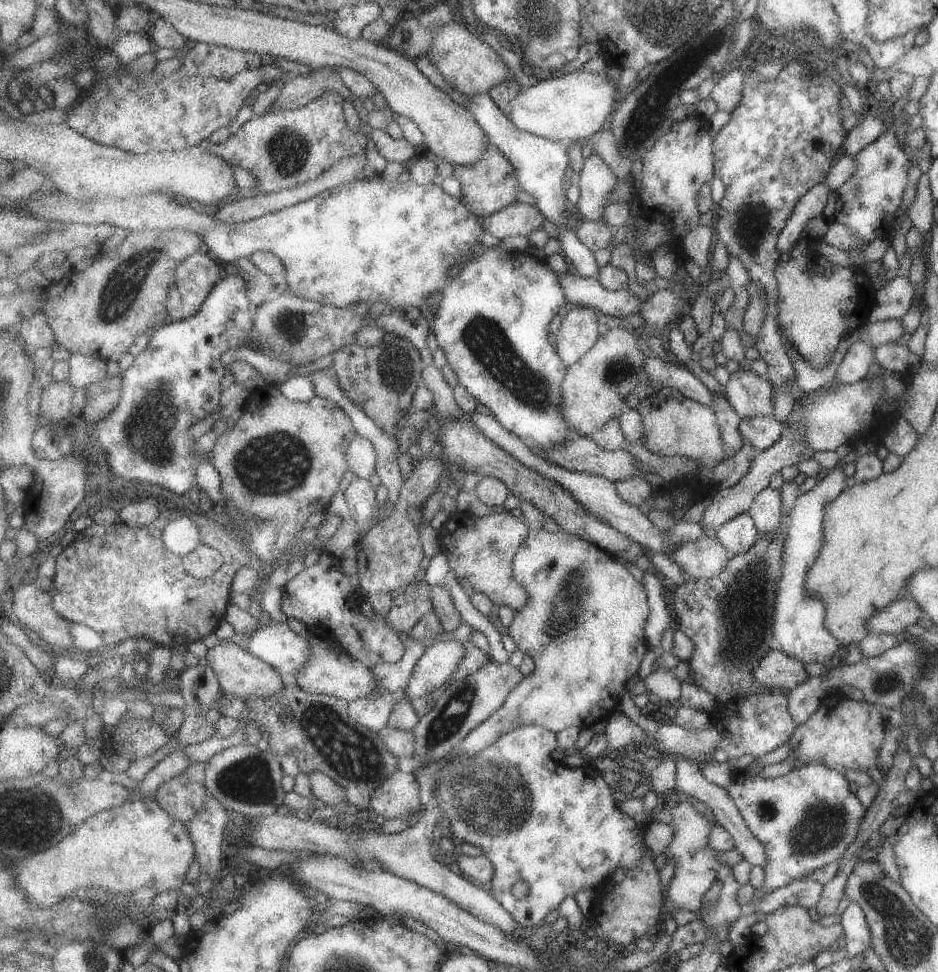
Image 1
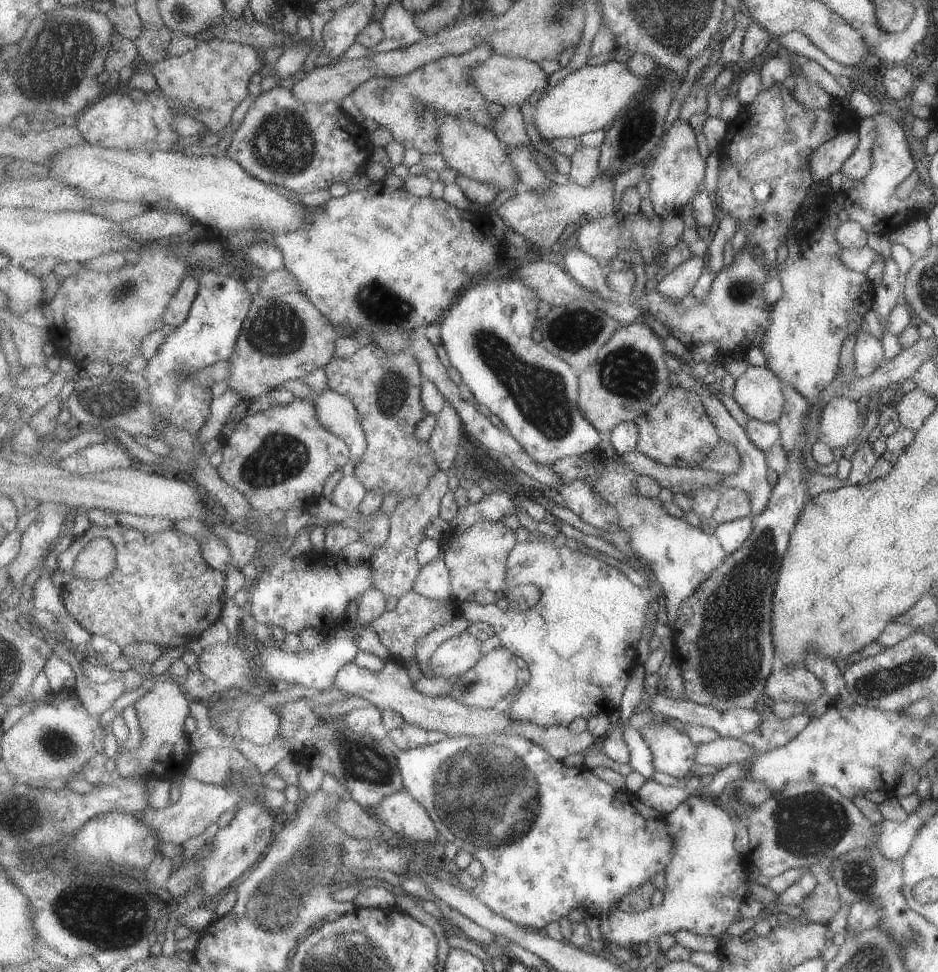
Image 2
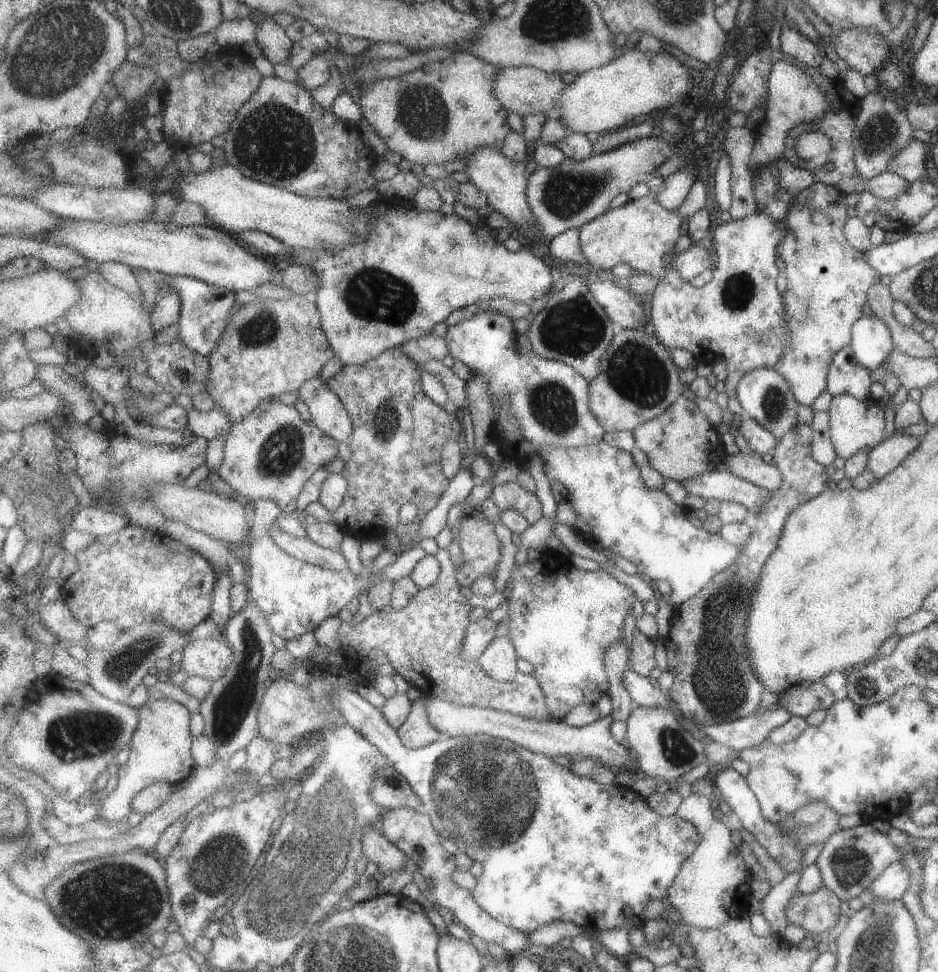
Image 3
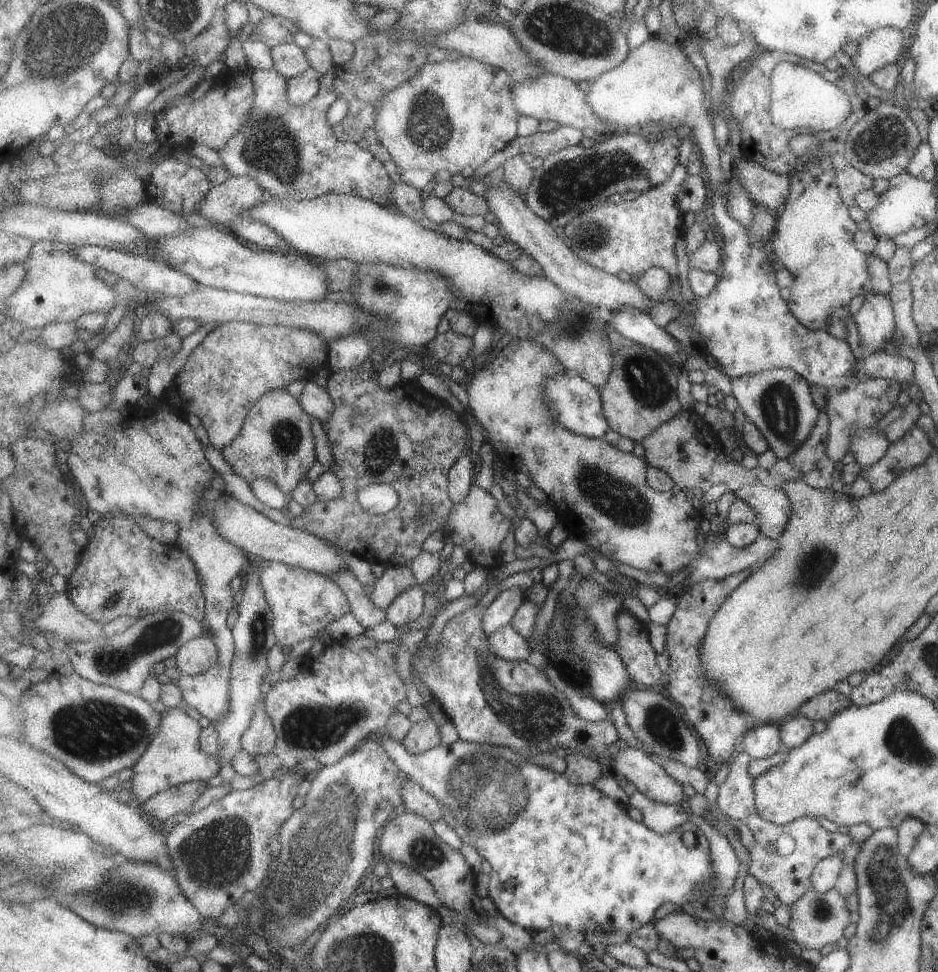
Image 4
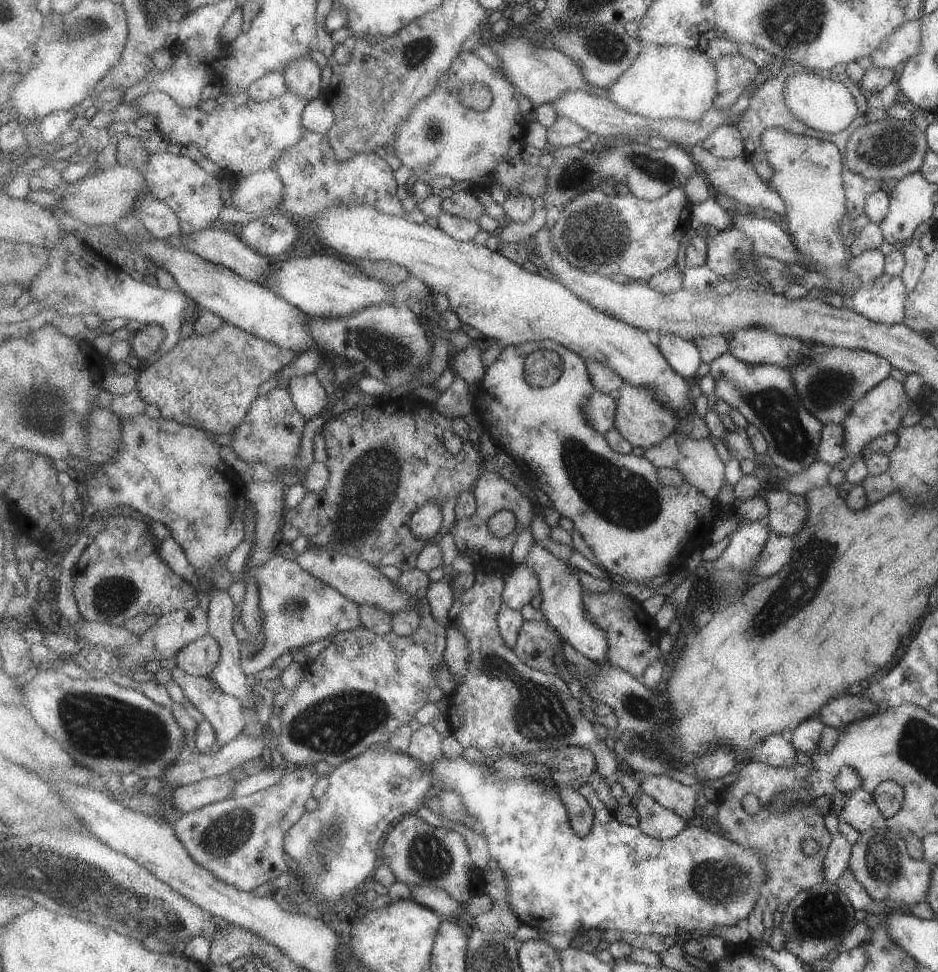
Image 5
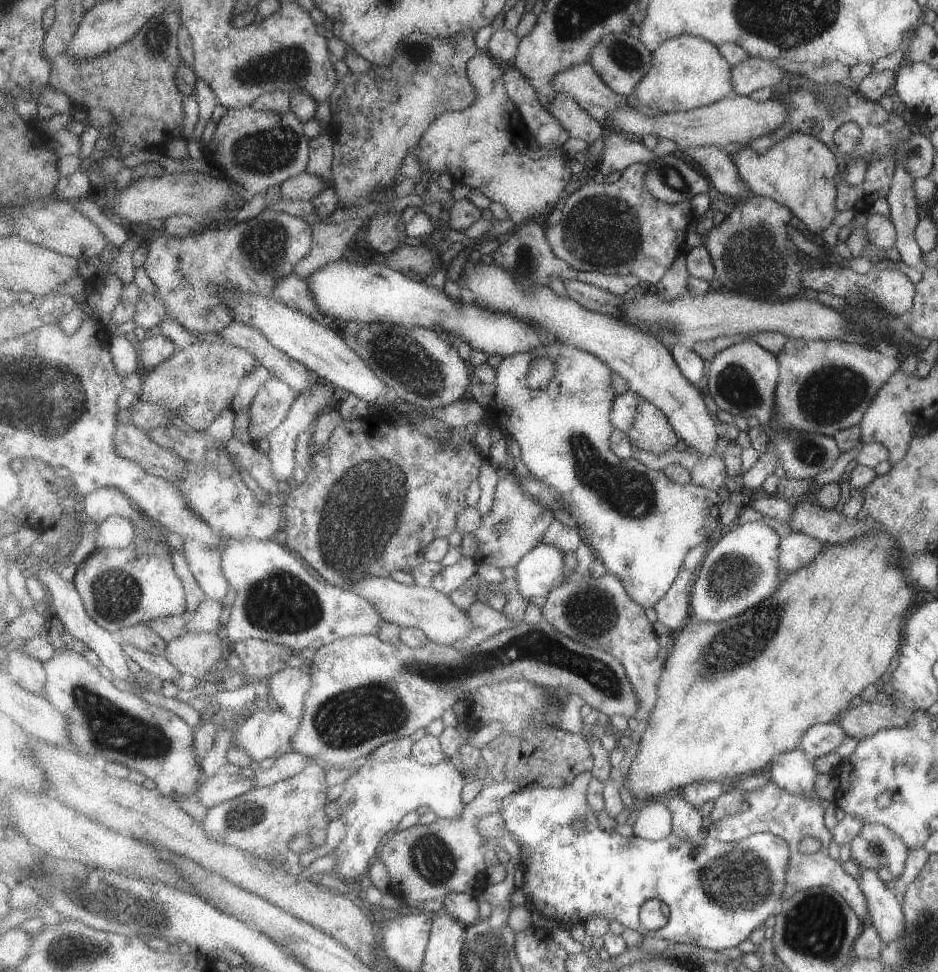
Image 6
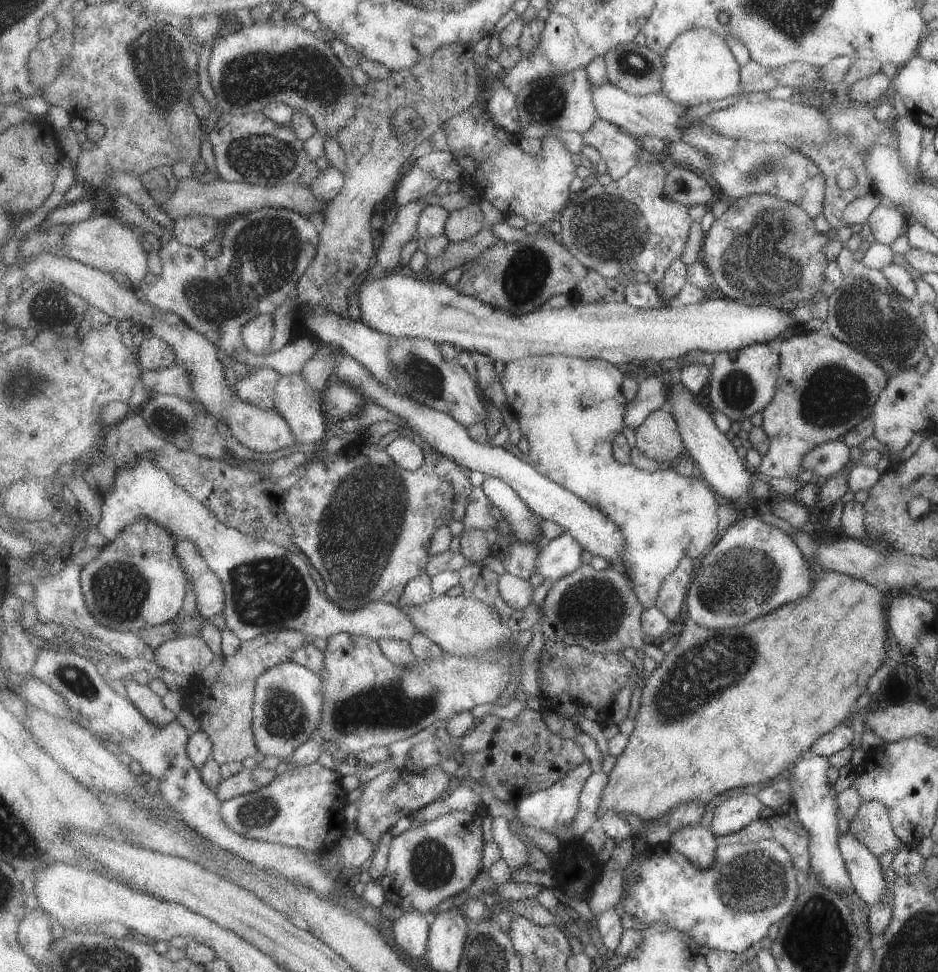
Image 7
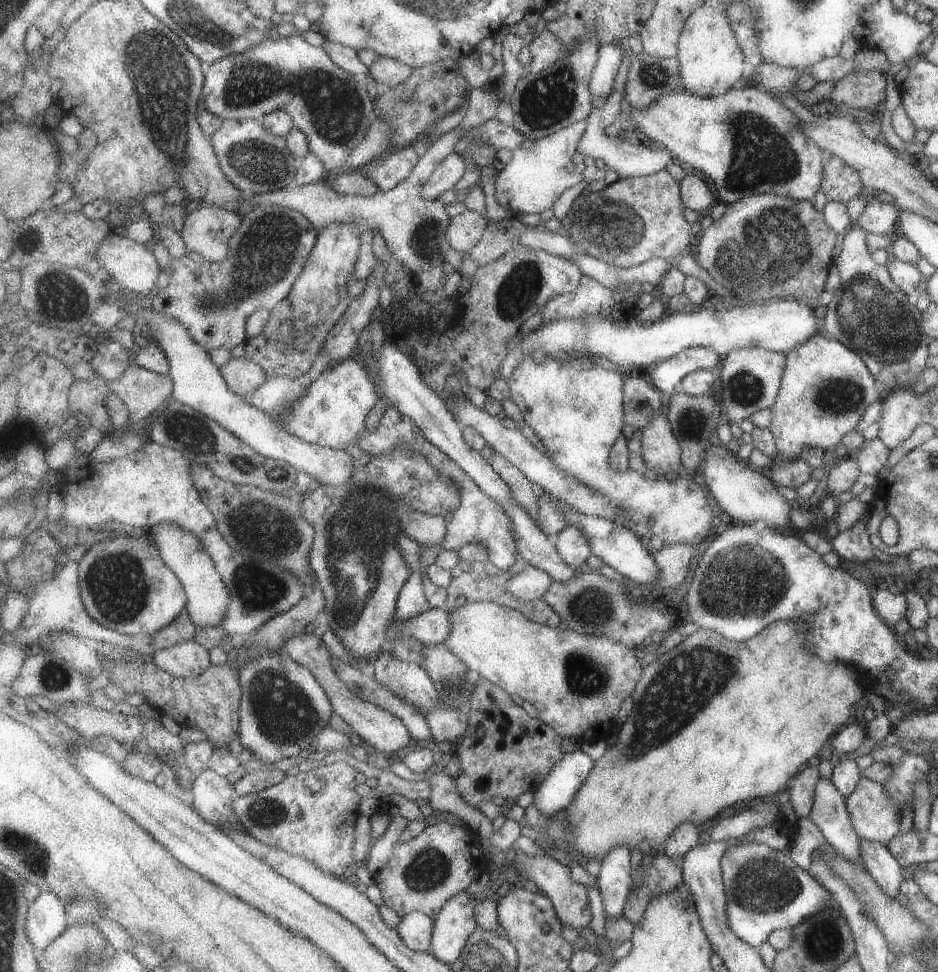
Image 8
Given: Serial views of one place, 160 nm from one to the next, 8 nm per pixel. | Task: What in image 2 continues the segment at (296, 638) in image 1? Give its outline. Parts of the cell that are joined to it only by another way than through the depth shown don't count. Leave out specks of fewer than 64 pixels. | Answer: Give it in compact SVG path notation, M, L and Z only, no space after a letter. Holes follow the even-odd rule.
M355 629L340 630L327 635L327 640L323 639L321 644L313 649L305 649L297 652L288 651L284 642L274 640L273 638L260 644L256 654L258 665L262 673L271 680L285 680L289 685L300 684L304 687L315 688L317 690L334 691L334 682L337 673L347 663L353 662L357 656L357 640L352 634Z

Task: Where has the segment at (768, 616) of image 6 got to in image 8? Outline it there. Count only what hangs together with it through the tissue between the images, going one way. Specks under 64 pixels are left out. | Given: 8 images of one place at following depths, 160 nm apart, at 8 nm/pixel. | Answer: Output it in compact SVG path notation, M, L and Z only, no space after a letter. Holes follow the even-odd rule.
M783 620L769 626L769 630L763 630L757 634L757 638L751 638L749 642L731 642L719 633L699 629L689 635L679 645L666 653L659 655L652 663L644 667L644 674L639 684L632 692L632 698L637 702L633 706L633 712L625 726L620 728L619 738L611 746L607 747L600 759L595 761L588 780L576 794L575 801L561 814L559 818L568 825L570 836L573 838L574 850L587 859L601 859L617 846L629 846L631 850L639 848L639 844L645 840L650 846L651 852L661 851L669 834L683 822L693 822L703 827L709 820L719 816L725 808L735 806L737 802L745 803L745 800L765 800L767 796L775 796L777 792L783 792L783 788L801 772L801 766L807 764L811 758L822 757L830 740L847 724L847 720L854 714L853 704L861 698L861 678L859 672L853 672L851 666L843 662L831 662L825 664L815 654L805 650L803 634L807 630L807 624L797 624L795 620Z

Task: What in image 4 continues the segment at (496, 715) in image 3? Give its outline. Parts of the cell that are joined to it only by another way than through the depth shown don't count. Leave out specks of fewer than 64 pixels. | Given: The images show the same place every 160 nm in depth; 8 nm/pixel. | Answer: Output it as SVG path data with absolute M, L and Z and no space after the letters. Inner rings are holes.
M604 749L601 755L613 757L614 773L630 780L649 799L668 805L680 805L686 798L683 783L673 780L663 766L651 760L641 749Z

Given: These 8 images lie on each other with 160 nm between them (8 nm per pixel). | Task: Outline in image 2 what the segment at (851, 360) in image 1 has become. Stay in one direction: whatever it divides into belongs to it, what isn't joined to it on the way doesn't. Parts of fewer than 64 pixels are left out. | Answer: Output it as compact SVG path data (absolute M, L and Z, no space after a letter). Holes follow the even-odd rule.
M868 331L857 333L854 339L853 362L856 376L870 375L882 362L880 340Z

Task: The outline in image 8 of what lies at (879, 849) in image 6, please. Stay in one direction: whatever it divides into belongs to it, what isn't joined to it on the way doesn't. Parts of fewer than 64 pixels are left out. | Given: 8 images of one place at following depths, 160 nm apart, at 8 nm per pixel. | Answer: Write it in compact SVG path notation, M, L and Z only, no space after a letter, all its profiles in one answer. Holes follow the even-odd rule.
M860 776L847 804L859 839L887 846L896 836L901 820L900 806L888 797L881 784Z

